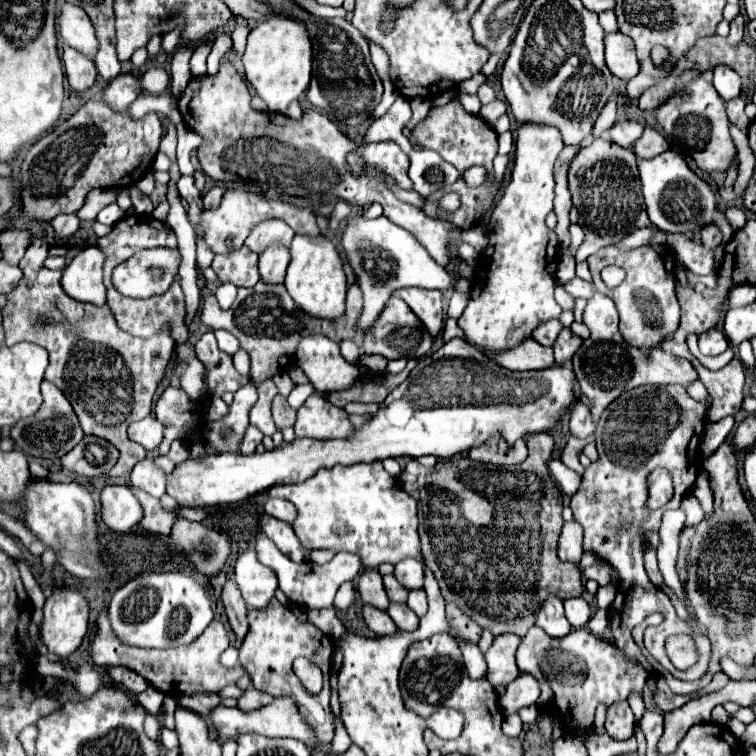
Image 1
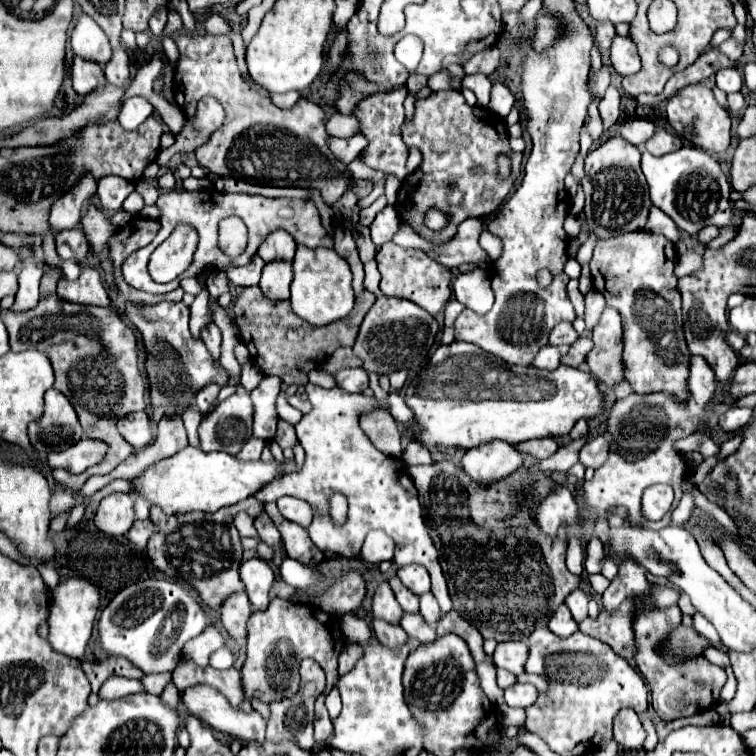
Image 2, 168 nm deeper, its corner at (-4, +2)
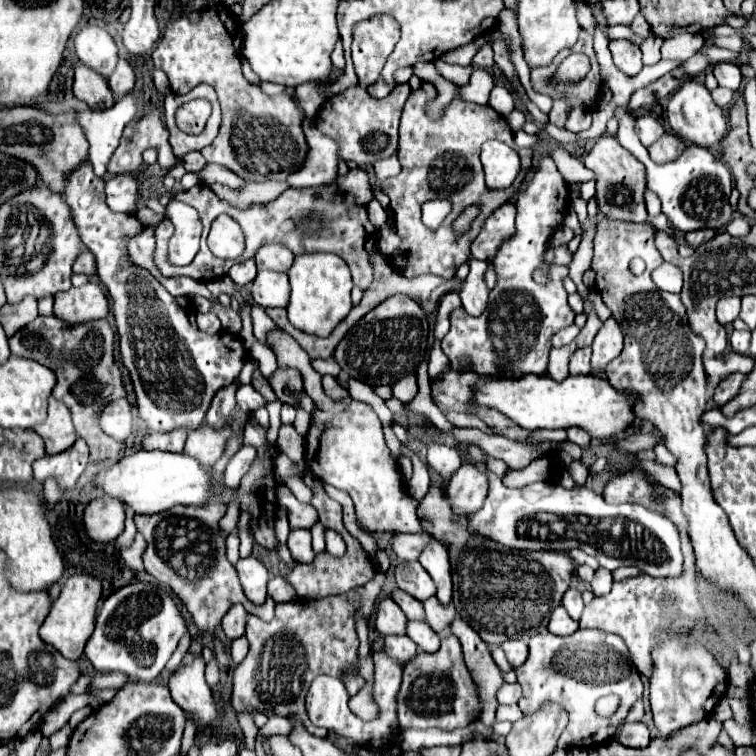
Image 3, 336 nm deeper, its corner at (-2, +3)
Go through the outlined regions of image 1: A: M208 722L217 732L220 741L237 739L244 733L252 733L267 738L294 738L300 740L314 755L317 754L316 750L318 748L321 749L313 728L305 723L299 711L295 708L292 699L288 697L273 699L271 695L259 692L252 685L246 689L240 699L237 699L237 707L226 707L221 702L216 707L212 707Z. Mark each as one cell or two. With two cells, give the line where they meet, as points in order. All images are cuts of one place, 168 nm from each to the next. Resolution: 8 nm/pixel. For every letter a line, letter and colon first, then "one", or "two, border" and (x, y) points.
A: two, border (273, 701), (250, 710), (243, 710), (239, 706), (237, 707)

